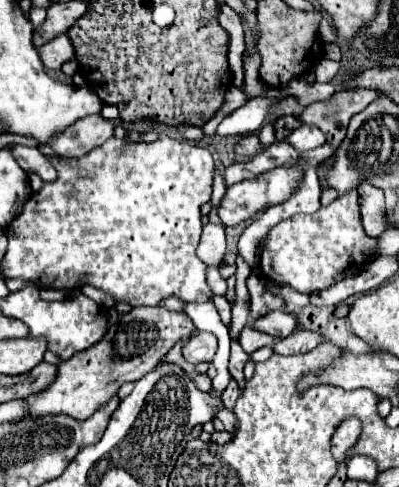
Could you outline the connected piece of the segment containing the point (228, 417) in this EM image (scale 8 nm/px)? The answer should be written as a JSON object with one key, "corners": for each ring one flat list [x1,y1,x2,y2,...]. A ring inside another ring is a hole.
{"corners":[[223,406,223,412,217,412,217,418,223,422,223,426,225,426,227,432,231,432,231,434,237,432,237,418,235,418,235,414,231,410,227,410]]}

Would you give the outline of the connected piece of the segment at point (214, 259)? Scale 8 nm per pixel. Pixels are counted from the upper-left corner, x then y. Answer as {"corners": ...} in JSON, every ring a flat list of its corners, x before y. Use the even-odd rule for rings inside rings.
{"corners":[[205,224,201,242,197,248,197,256,207,264,207,266,219,266,225,254,225,226,223,224]]}

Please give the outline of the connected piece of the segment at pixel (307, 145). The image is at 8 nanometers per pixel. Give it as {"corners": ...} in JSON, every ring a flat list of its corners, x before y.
{"corners":[[303,124,301,128,297,128,297,130,293,130,289,134,287,142,291,142,291,146,297,152,307,152,307,150,313,150,313,148,325,144,325,136,323,136,323,132,317,126]]}

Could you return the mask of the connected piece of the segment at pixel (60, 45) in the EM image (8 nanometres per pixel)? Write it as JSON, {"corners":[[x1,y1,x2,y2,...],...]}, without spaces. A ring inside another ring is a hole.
{"corners":[[59,34,51,42,43,44,43,48,39,48,39,56,41,56,41,52,43,52,41,60,43,60,45,68,61,68,67,60,71,60,75,56,75,50,73,50,67,34]]}

